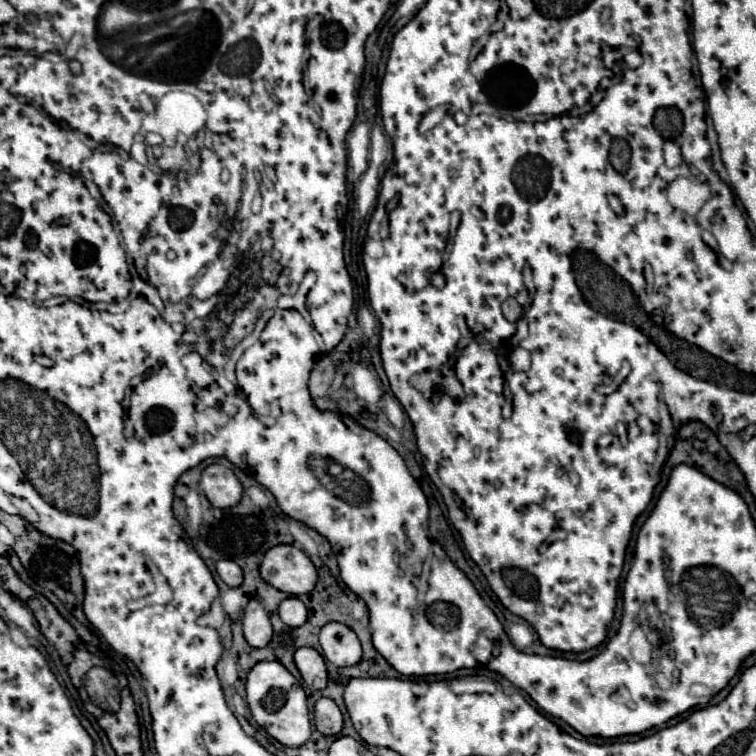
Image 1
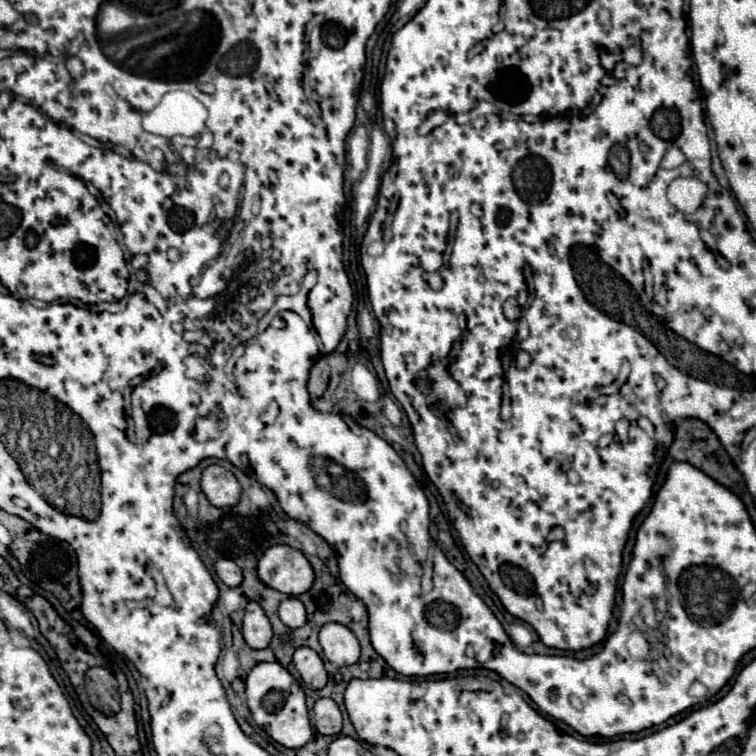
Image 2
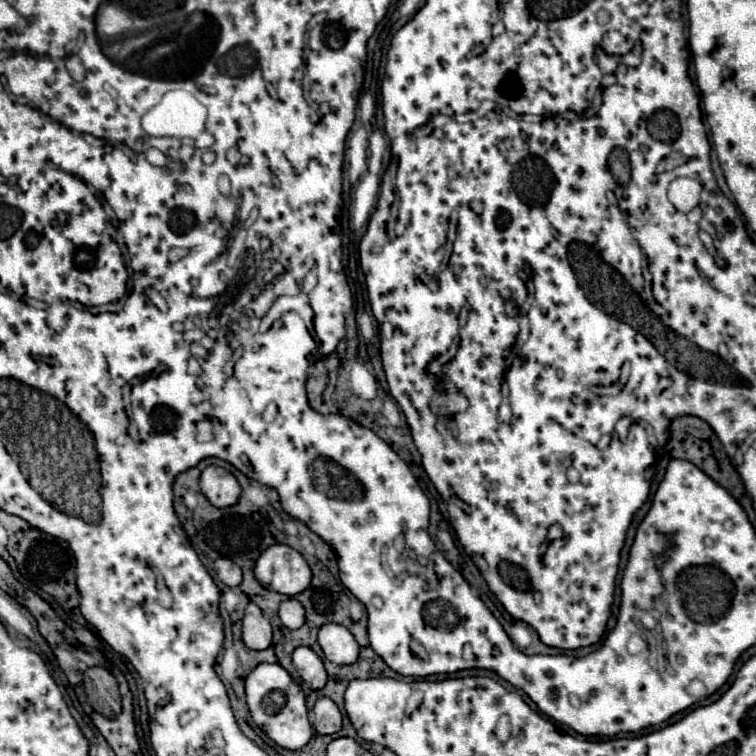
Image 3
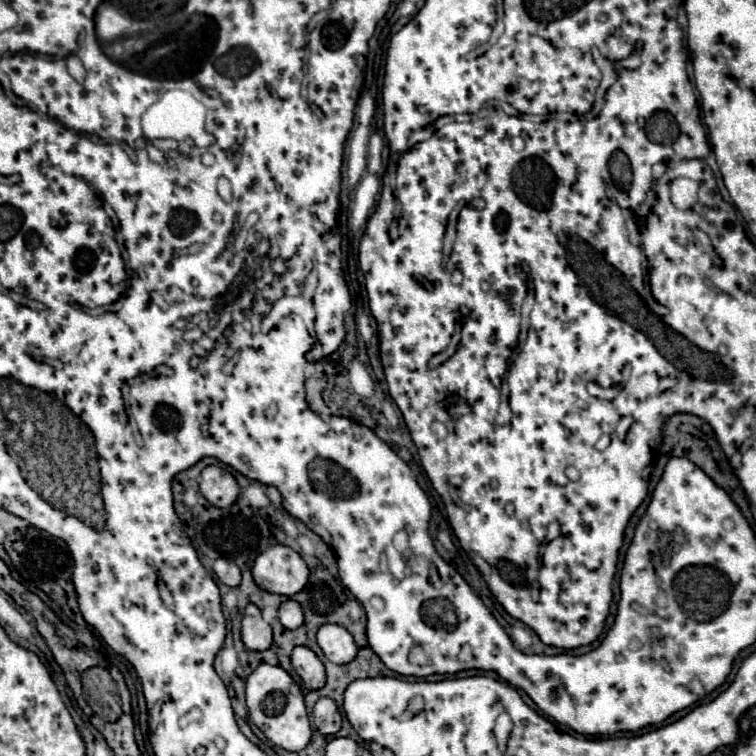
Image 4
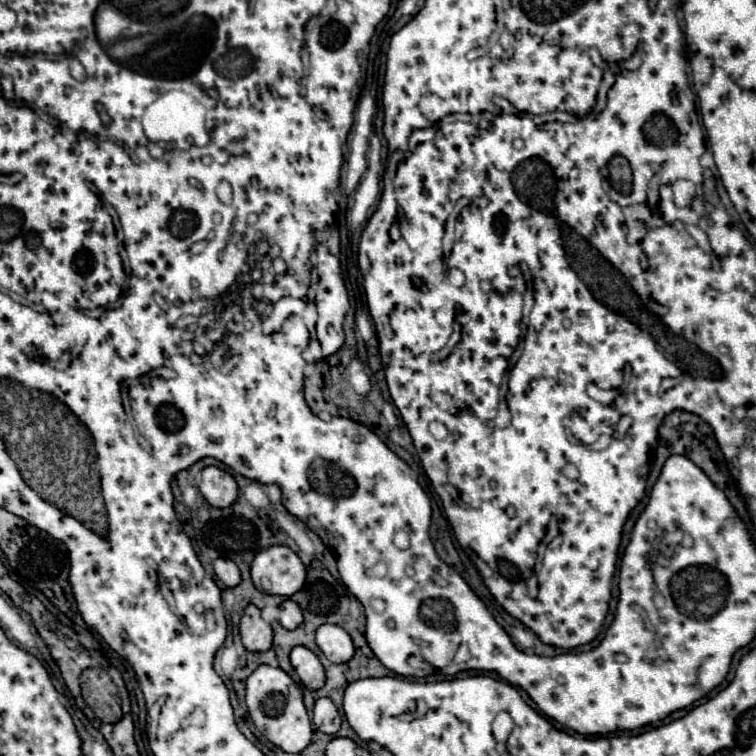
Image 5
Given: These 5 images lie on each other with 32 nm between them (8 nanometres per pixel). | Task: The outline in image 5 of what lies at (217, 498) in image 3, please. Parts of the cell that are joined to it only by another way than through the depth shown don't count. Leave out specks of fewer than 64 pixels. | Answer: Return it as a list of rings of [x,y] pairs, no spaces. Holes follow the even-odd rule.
[[[208,466],[202,470],[198,488],[202,496],[216,508],[228,508],[238,496],[236,480],[232,478],[232,474],[218,466]]]

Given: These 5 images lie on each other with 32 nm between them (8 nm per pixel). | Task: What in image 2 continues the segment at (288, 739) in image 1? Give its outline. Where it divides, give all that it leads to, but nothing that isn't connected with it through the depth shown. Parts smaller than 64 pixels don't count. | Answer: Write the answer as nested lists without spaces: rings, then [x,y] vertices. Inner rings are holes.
[[[260,662],[250,670],[246,678],[246,698],[254,722],[264,728],[278,744],[286,748],[302,748],[310,740],[312,728],[304,690],[280,662]]]

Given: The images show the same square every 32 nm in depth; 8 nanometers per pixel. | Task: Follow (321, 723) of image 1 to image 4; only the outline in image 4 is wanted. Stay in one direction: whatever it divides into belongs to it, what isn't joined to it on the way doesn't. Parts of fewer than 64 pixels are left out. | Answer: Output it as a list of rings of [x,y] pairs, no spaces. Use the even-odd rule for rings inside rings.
[[[320,698],[314,706],[314,726],[320,734],[336,734],[342,726],[342,716],[338,706],[330,698]]]

